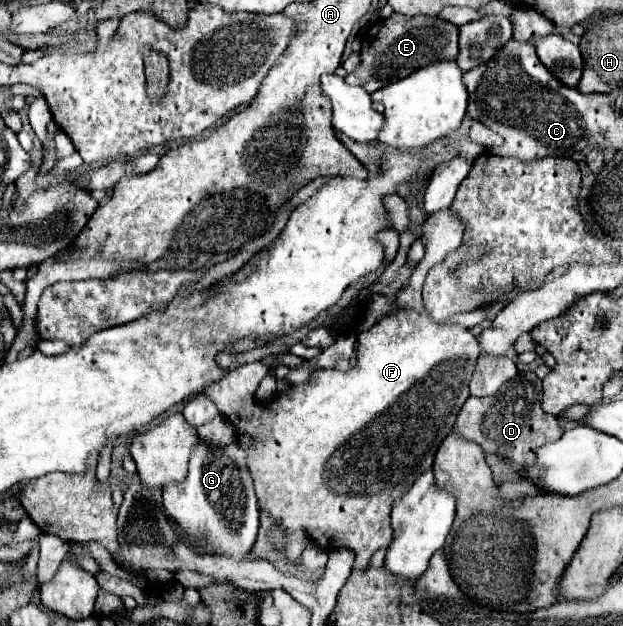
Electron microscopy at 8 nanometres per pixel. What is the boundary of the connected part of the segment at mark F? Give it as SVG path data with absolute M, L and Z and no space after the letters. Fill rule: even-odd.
M462 244L458 250L450 252L440 264L432 266L430 272L426 274L426 282L424 282L424 288L422 288L422 298L424 298L424 310L422 312L416 312L412 308L400 308L400 312L392 318L392 316L384 316L376 326L372 326L370 330L364 330L358 334L358 364L346 372L340 372L336 368L326 368L326 370L316 370L310 374L310 380L308 382L302 382L302 384L294 384L290 386L288 392L280 394L278 400L274 400L272 404L268 406L258 406L254 400L254 394L256 388L260 384L260 380L270 372L268 366L264 366L262 362L252 362L252 364L244 364L244 366L238 366L236 370L228 372L222 380L218 382L212 382L210 386L206 386L206 394L216 402L218 410L234 424L236 432L238 432L238 438L240 438L240 444L248 450L248 468L250 468L250 474L254 478L254 488L256 488L256 496L258 496L258 506L264 508L266 512L270 512L270 516L274 520L280 520L288 532L296 532L296 530L304 530L308 532L310 536L314 534L320 534L320 548L324 548L326 552L332 552L332 550L338 550L338 548L352 548L356 552L356 558L354 561L353 569L362 569L368 562L370 562L370 556L380 550L380 548L388 548L390 542L392 542L392 526L390 526L390 508L392 508L392 502L396 502L398 498L402 498L410 486L414 484L414 480L432 468L434 464L434 456L436 456L436 450L440 446L440 442L446 438L446 434L450 434L450 430L454 428L454 422L456 422L456 416L462 408L462 404L466 402L466 398L470 396L468 394L468 382L470 382L470 376L472 376L472 370L474 370L474 360L480 356L480 342L478 338L472 334L470 328L464 328L464 326L456 326L450 322L450 318L454 314L460 314L460 312L472 312L480 306L488 306L496 300L496 292L492 290L492 280L488 282L488 286L462 286L460 278L456 276L456 268L466 264L466 262L476 262L476 260L482 260L486 256L486 250L484 246L470 246L470 244Z

